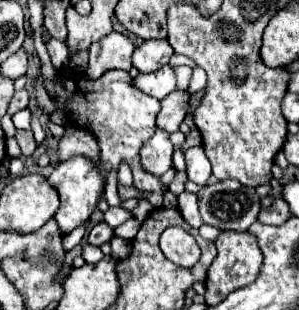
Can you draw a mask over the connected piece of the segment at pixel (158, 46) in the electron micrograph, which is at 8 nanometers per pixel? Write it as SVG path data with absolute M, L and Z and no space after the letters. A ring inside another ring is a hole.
M168 39L144 41L140 47L136 47L132 55L132 63L140 73L152 73L154 69L168 65L172 55L174 55L174 49L168 45Z

